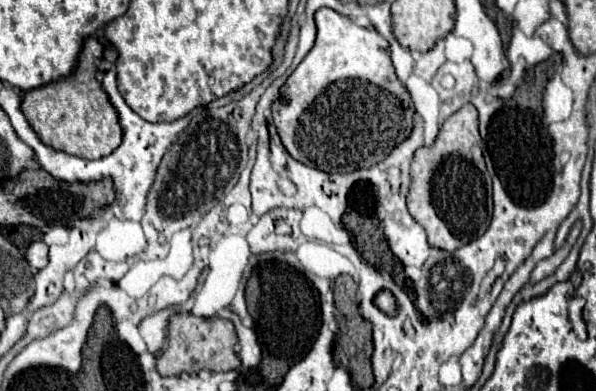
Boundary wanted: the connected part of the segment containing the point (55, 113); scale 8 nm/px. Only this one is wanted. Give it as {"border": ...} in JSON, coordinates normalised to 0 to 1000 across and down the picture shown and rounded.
{"border":[[[143,97],[129,169],[116,194],[39,235],[35,281],[72,368],[146,409],[180,399],[186,394],[186,384],[193,384],[193,373],[200,373],[200,312],[193,302],[190,271],[180,261],[180,240],[173,240],[173,225],[163,205],[169,143],[169,113],[159,97]]]}

